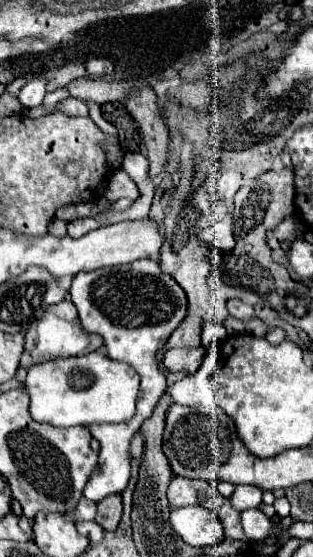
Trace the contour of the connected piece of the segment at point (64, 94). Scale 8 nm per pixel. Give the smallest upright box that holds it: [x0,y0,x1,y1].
[43,87,68,110]

